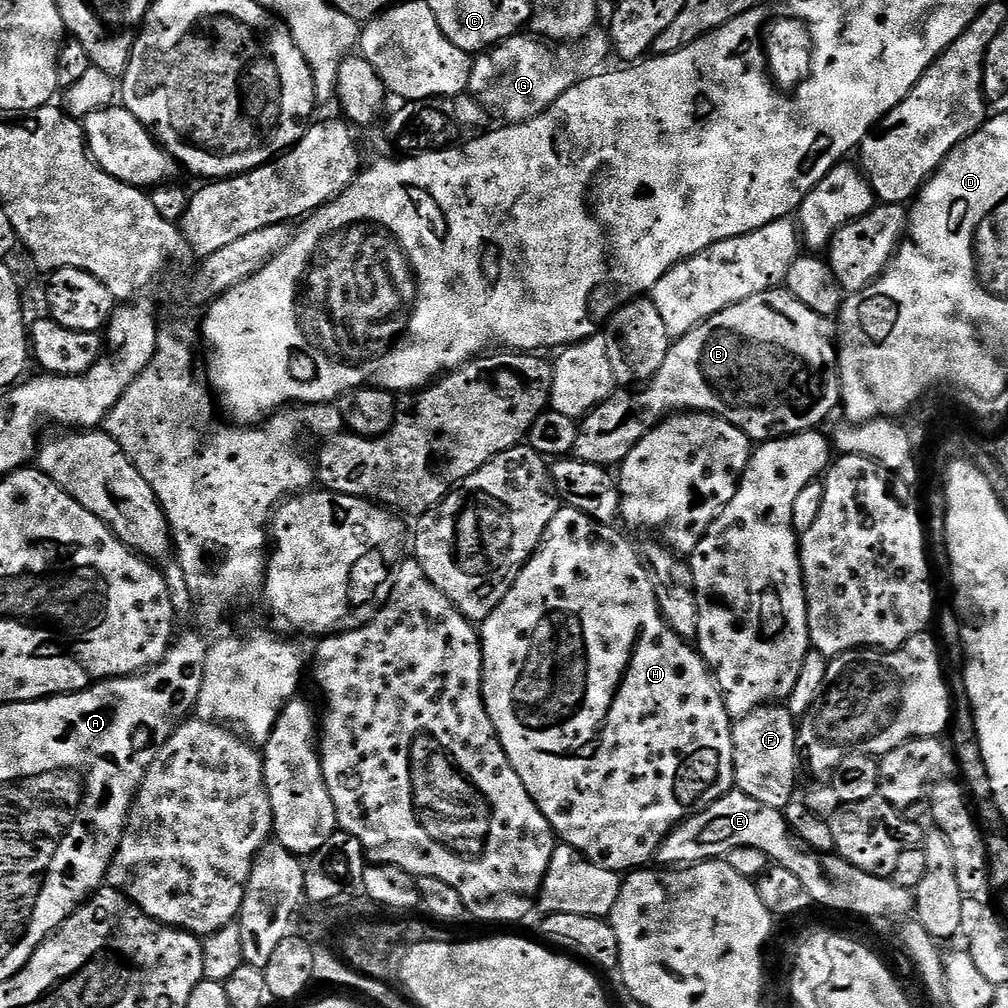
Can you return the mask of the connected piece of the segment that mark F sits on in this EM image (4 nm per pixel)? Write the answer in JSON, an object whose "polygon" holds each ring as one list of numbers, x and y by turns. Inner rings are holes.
{"polygon":[[779,703,764,704,761,708,750,710,746,718,735,721,732,726,732,749,734,750,734,788,735,791,762,802,762,806,783,810,797,795,796,775,802,772,800,747,796,741,797,717,787,706]]}

